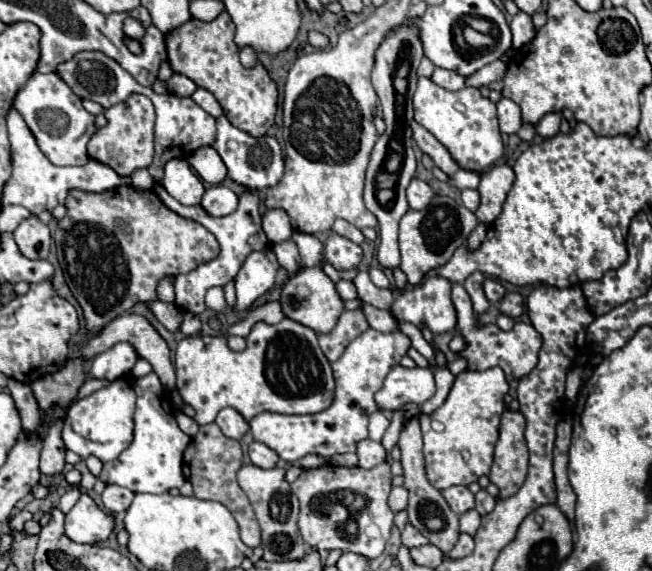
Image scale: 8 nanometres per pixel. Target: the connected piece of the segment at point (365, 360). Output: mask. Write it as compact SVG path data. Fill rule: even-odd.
M374 329L364 331L358 339L354 339L348 345L344 355L332 363L334 379L336 379L336 397L326 411L314 415L260 413L250 421L250 431L254 439L266 443L270 449L274 449L280 455L280 459L288 463L294 463L308 453L316 453L326 459L336 453L354 453L356 443L368 437L370 413L378 409L374 401L374 393L380 389L392 365L396 365L406 355L408 349L410 349L410 339L402 331L392 331L392 333L378 333Z

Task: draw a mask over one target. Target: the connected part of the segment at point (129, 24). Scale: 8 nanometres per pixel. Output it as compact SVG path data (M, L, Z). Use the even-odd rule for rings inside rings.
M128 17L123 24L123 30L128 37L132 37L132 39L140 39L142 35L144 35L144 25L140 25L140 21Z

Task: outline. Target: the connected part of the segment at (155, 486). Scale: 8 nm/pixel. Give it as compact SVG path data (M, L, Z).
M156 373L136 379L134 391L138 397L134 415L134 441L126 451L120 453L118 459L104 463L98 477L104 483L114 483L134 493L168 493L170 489L180 489L180 485L186 481L182 473L182 455L190 443L190 437L176 425L168 393L164 391Z

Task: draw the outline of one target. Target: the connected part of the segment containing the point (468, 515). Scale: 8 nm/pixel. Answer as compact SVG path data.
M470 509L464 515L460 515L460 531L462 533L468 533L468 535L474 537L478 527L480 527L480 515L478 515L476 509Z

